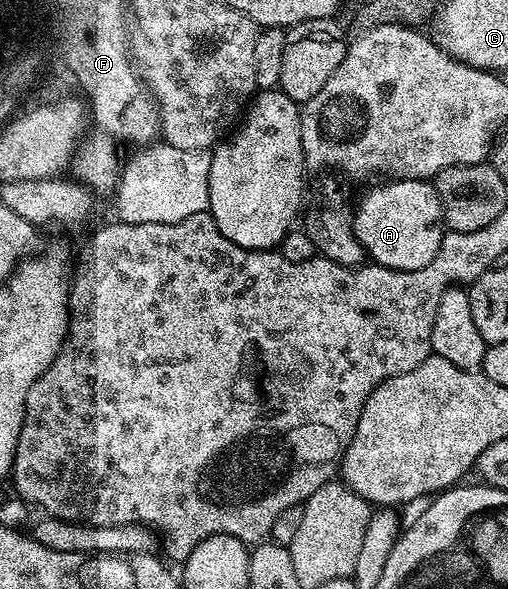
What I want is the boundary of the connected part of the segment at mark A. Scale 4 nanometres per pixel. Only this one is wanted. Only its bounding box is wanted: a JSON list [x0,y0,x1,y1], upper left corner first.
[351,178,446,270]

